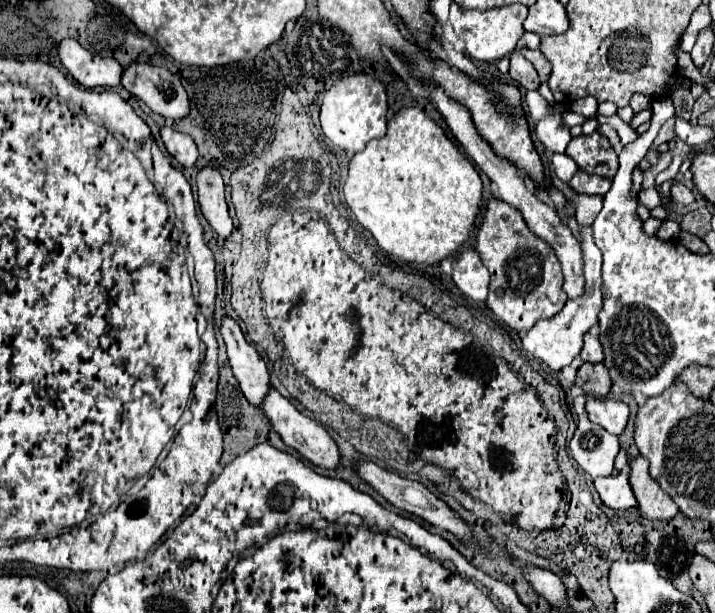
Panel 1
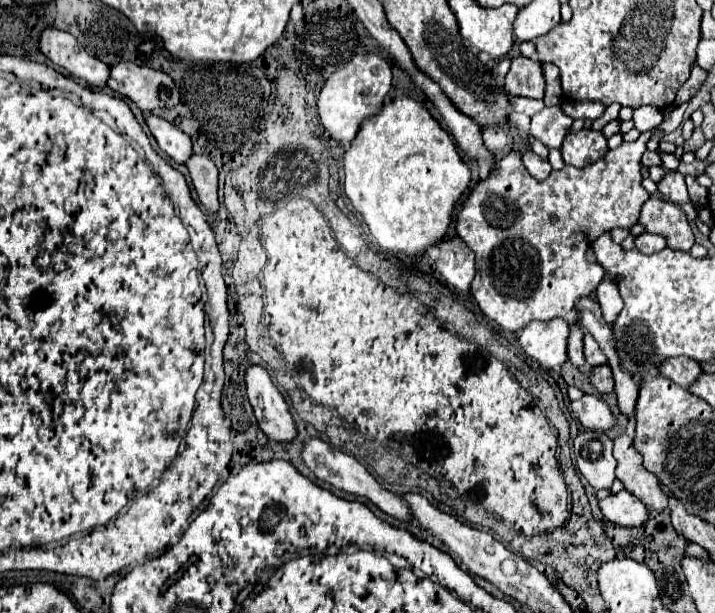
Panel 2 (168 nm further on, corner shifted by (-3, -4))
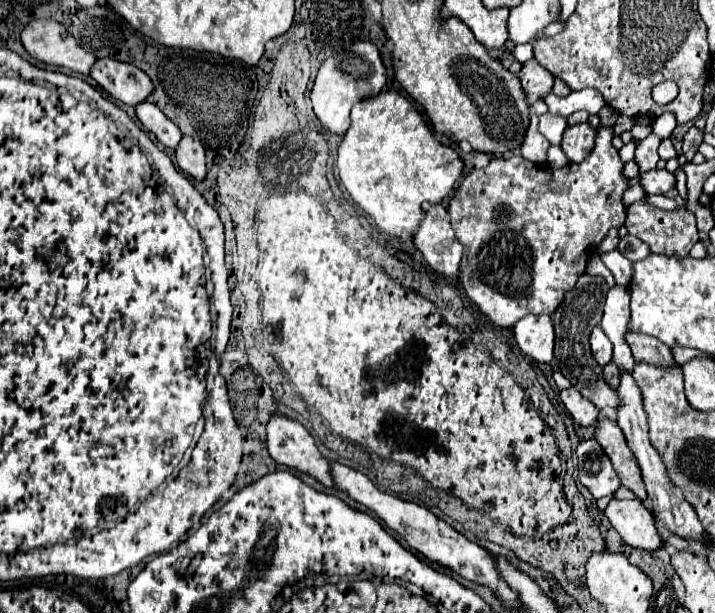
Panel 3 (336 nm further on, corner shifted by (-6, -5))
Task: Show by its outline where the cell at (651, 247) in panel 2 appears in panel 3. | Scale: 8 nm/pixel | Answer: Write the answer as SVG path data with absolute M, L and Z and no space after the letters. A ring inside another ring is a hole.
M632 235L622 237L616 249L618 249L624 257L628 257L632 263L642 261L644 257L650 255L650 251L644 247L644 243L640 243L640 239L638 239L638 237L632 237Z

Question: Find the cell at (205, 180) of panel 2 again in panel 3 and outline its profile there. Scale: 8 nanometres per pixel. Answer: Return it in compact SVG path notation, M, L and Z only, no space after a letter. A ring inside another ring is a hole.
M182 137L176 149L176 163L178 167L192 175L194 179L204 179L206 175L206 155L200 141L194 141L192 137Z

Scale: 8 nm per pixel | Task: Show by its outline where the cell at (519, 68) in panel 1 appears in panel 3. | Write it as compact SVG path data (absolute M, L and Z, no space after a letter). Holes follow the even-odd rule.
M536 59L526 61L522 65L522 71L518 77L520 77L522 89L526 91L530 101L536 101L536 99L548 95L554 85L554 75L550 71L546 71L542 65L538 65Z

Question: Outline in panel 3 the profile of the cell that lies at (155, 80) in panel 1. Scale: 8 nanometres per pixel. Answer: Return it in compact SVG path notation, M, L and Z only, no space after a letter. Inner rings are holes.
M98 57L94 69L90 69L90 77L108 95L126 105L138 105L152 93L152 81L144 71L110 57Z

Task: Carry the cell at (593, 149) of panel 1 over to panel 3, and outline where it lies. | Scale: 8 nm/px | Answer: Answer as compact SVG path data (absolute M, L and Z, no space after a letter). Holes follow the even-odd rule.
M588 123L566 127L560 147L572 163L580 163L594 149L594 137L596 129L592 129Z

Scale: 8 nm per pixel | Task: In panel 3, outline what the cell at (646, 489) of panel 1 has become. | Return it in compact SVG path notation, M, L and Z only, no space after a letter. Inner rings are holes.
M598 417L596 431L594 431L594 439L600 443L600 447L610 457L612 467L618 473L622 485L628 487L638 499L646 501L646 489L642 485L640 467L636 465L636 459L634 459L632 451L628 449L626 439L624 439L624 433L618 427L618 423L612 421L612 419Z

